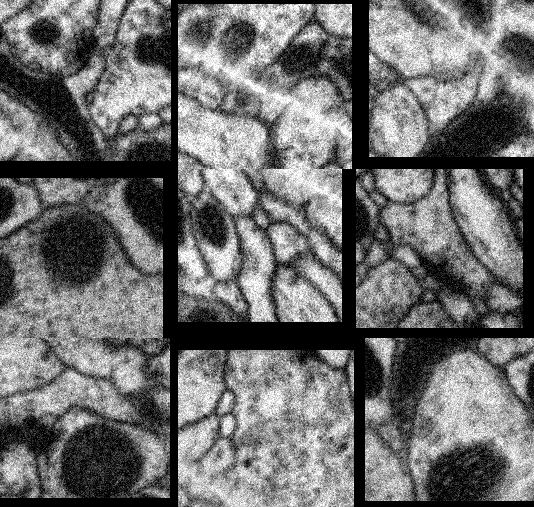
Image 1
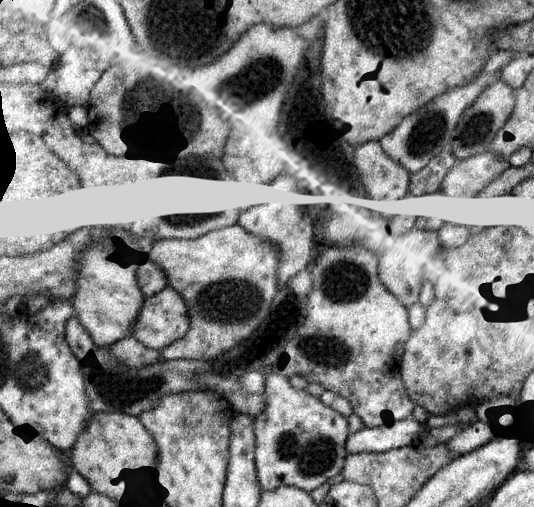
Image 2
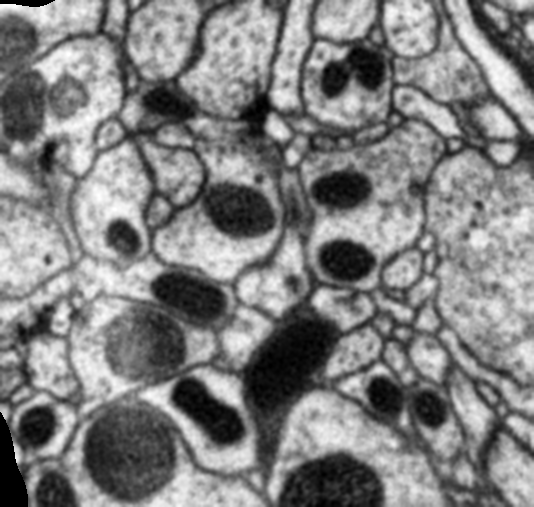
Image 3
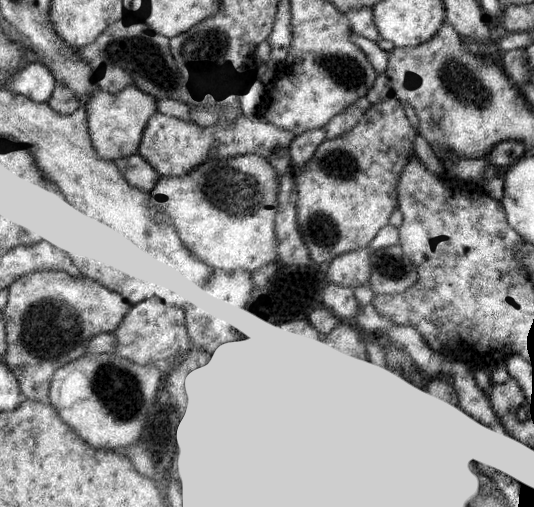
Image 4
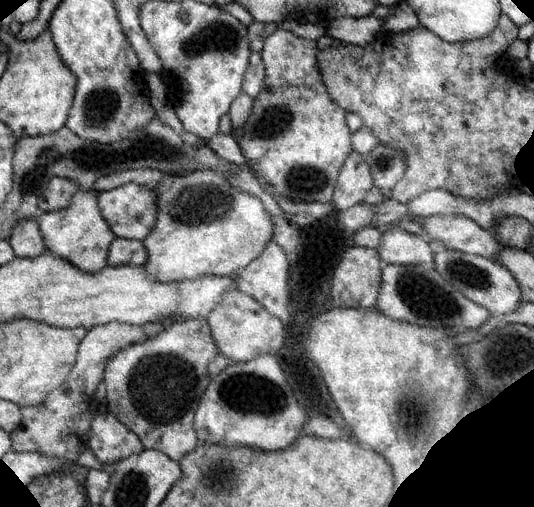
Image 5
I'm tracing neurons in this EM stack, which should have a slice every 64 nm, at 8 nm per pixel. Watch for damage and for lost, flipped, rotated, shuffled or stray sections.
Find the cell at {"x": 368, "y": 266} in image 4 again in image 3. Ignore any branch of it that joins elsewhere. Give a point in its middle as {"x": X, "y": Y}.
{"x": 402, "y": 275}

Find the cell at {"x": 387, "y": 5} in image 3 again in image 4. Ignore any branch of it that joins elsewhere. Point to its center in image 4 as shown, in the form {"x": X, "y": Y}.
{"x": 414, "y": 13}

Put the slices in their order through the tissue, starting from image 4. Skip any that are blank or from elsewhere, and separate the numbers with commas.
4, 5, 1, 2, 3

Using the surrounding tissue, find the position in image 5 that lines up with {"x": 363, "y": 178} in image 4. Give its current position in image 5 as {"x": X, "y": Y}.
{"x": 306, "y": 111}

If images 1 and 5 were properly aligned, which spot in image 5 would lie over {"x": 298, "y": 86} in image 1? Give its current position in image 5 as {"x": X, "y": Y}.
{"x": 47, "y": 202}

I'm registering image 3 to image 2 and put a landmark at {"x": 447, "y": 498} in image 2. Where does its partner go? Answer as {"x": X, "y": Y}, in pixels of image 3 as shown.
{"x": 503, "y": 69}

